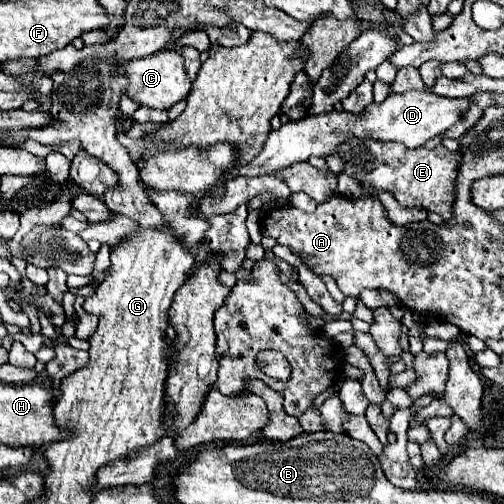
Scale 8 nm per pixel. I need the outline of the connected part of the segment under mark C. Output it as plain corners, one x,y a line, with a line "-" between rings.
163,50
163,52
157,52
147,58
125,62
119,68
119,74
129,78
127,94
133,100
137,100
139,104
149,106
149,108
165,108
167,110
173,104
185,100
185,96
191,92
191,86
193,86
193,82
187,78
187,72
183,66
183,56
177,54
175,50

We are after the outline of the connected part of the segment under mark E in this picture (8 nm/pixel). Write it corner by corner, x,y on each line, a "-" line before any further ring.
349,140
341,146
339,154
345,160
345,174
355,182
367,182
379,190
389,190
399,204
407,208
423,208
437,212
443,220
451,220
451,208
455,200
455,176
461,162
459,152
449,152
445,146
433,150
407,148
399,142
375,142
375,140

